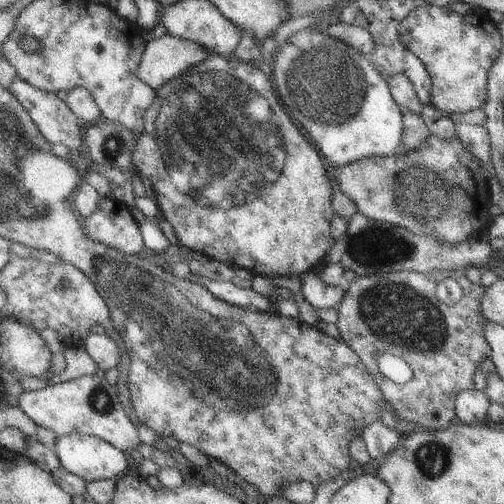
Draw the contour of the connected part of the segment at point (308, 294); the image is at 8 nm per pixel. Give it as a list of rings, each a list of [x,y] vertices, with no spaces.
[[[314,271],[305,272],[299,277],[301,294],[315,309],[337,308],[345,293],[345,284],[328,286]]]

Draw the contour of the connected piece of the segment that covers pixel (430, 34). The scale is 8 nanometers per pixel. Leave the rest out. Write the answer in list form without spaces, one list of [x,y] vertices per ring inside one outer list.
[[[428,3],[406,16],[398,32],[400,42],[422,61],[430,75],[430,104],[448,114],[466,114],[486,106],[489,70],[502,46],[500,29],[486,13],[461,15]]]

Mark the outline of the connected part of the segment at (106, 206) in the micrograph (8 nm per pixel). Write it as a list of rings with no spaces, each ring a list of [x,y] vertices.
[[[113,196],[100,198],[94,212],[83,224],[83,233],[90,240],[121,253],[135,255],[145,246],[140,225],[131,209]]]

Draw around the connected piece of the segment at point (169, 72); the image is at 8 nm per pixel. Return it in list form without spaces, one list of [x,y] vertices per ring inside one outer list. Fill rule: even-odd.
[[[167,34],[146,42],[137,75],[156,91],[210,54],[198,43]]]

